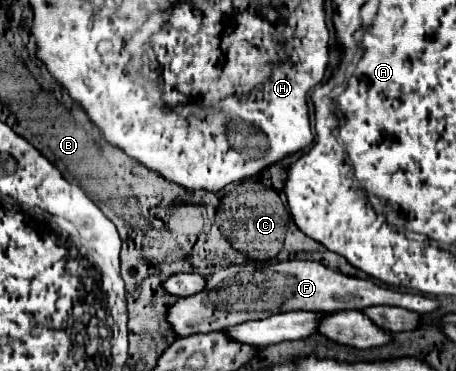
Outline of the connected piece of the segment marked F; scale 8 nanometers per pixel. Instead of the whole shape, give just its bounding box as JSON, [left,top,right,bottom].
[167,260,439,338]

